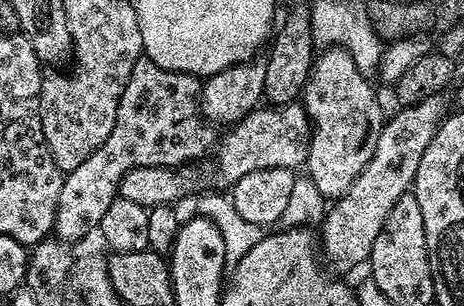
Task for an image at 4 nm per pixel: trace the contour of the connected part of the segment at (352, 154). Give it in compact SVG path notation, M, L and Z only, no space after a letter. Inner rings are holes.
M329 47L325 53L312 62L308 80L303 90L303 104L311 122L311 136L309 138L309 156L307 158L308 180L315 183L315 187L327 199L343 196L355 183L355 179L371 163L371 155L375 155L375 143L379 143L379 131L383 124L381 105L369 86L370 78L361 73L359 67L352 61L352 55L344 47Z

